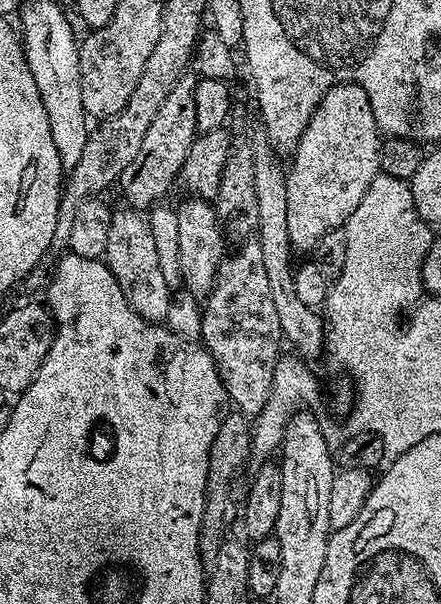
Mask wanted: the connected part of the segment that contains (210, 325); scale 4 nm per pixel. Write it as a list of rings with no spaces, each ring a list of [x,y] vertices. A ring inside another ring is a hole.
[[[255,242],[242,246],[238,252],[230,251],[222,260],[217,271],[217,280],[213,289],[204,297],[201,309],[201,338],[200,343],[211,354],[217,363],[221,381],[225,383],[225,392],[230,401],[233,400],[238,409],[246,417],[256,418],[263,410],[267,398],[271,394],[271,382],[275,374],[277,361],[282,359],[281,323],[279,310],[275,310],[275,298],[271,298],[271,285],[267,279],[267,270],[263,267],[263,250]]]

